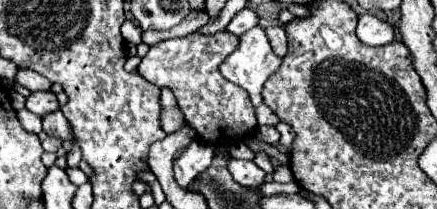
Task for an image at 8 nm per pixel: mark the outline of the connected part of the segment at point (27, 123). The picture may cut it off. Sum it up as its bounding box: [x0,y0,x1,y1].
[17,110,43,134]

